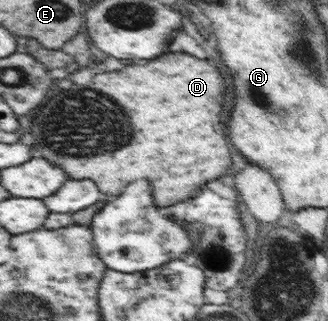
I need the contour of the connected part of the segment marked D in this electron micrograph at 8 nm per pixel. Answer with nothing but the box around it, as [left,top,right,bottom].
[30,52,232,208]

